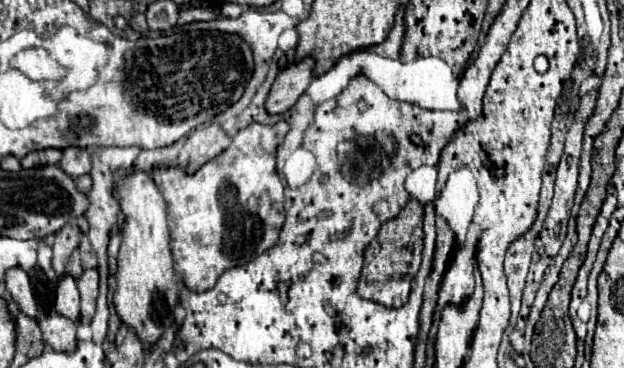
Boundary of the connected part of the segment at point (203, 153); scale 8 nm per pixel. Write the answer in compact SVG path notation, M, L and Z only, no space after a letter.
M210 123L188 135L184 147L180 149L178 165L186 167L188 171L196 171L202 163L214 159L228 145L230 145L230 135L218 123Z

